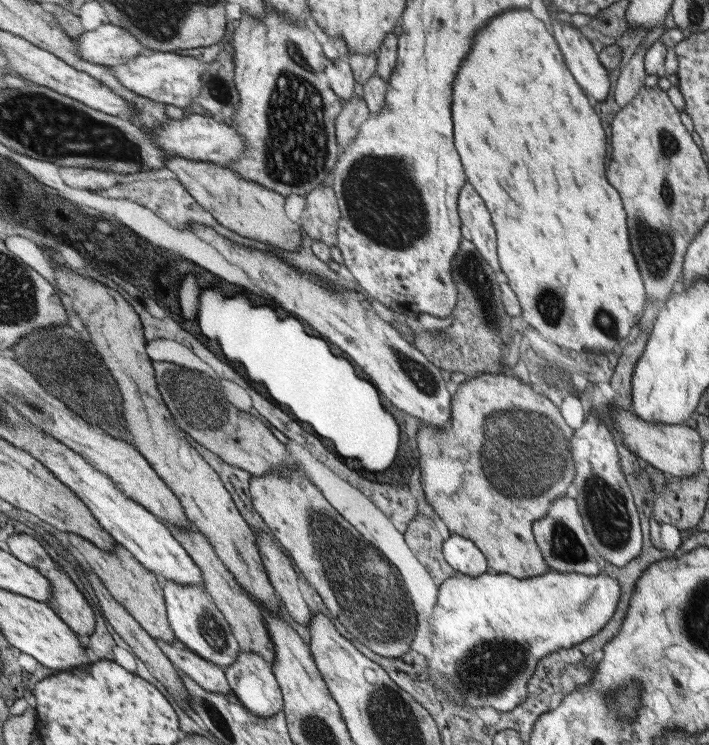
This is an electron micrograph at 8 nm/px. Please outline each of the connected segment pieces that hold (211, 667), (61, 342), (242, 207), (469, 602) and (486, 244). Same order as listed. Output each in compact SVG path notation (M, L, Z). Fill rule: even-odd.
M181 640L173 644L159 641L160 648L172 660L172 663L189 675L204 691L229 694L230 688L224 675L224 669L191 652Z
M60 324L46 329L38 328L17 343L17 360L29 368L33 376L44 385L53 396L61 396L73 412L83 416L89 424L100 425L109 434L134 444L134 438L128 428L128 420L124 416L124 396L120 384L113 376L105 359L101 357L97 348L89 348L89 344L82 341L77 328Z
M172 156L168 158L166 166L176 172L178 179L188 189L196 203L213 216L217 216L215 219L218 222L221 220L225 228L231 228L239 236L264 241L265 244L279 247L284 251L296 251L299 248L301 242L299 226L293 224L289 218L285 218L283 196L280 193L240 177L227 166L207 161Z
M549 570L525 579L501 572L473 577L463 574L450 576L438 586L436 603L428 618L432 650L430 654L425 654L425 658L429 676L448 699L456 700L444 690L444 686L441 688L443 677L454 684L465 706L491 707L500 713L510 711L528 695L525 687L537 661L550 652L571 648L597 635L611 618L615 607L619 606L617 600L619 585L615 577L604 572L597 576L585 576L584 573Z
M465 184L461 188L461 224L469 230L469 238L477 252L483 256L483 260L493 268L499 270L497 256L495 256L495 232L489 220L489 212L483 206L477 192L471 188L471 184Z

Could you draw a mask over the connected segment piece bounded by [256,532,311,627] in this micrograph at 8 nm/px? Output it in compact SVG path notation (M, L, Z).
M257 532L256 541L260 547L261 561L267 570L268 580L275 589L278 600L282 602L295 622L307 627L311 612L305 606L305 600L301 598L299 586L297 586L297 574L289 558L283 554L282 546L262 532Z

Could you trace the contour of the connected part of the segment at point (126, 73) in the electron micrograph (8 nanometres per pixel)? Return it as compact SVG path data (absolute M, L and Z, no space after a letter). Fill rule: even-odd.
M154 51L152 54L136 56L125 64L109 66L109 72L113 69L117 80L141 96L146 96L164 105L171 104L179 108L187 108L201 90L201 73L207 65L191 56Z

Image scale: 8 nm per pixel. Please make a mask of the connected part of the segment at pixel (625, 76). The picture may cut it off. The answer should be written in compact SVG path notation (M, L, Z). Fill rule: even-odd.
M637 46L635 52L629 58L627 65L623 66L617 77L614 89L614 102L623 108L634 94L644 86L645 80L643 55L645 49Z

